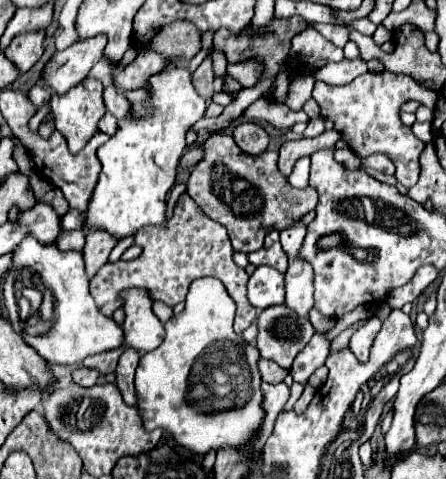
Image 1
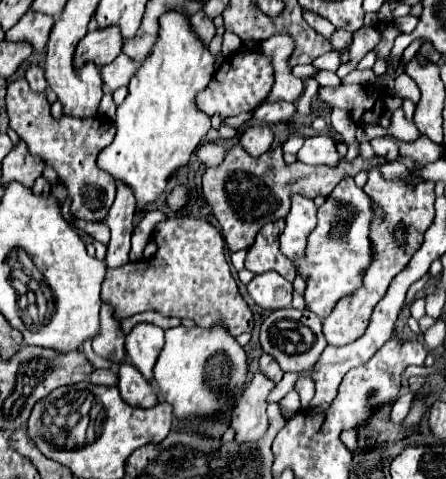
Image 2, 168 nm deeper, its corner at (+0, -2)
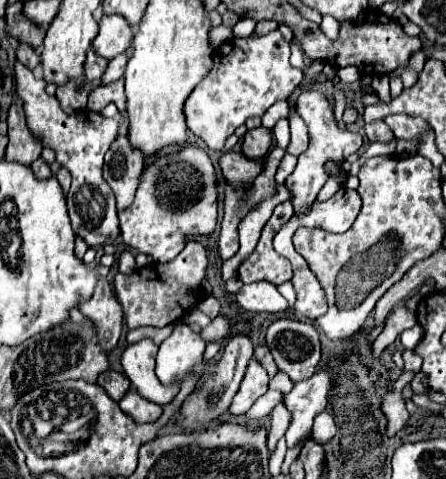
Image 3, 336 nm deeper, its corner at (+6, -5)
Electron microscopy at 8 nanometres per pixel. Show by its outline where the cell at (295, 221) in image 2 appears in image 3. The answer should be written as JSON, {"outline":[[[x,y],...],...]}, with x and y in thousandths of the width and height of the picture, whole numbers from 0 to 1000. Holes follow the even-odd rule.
{"outline":[[[695,188],[695,192],[677,192],[664,209],[664,230],[668,238],[682,246],[686,263],[691,263],[691,284],[695,284],[695,301],[686,309],[686,317],[677,317],[668,326],[668,347],[664,355],[646,367],[641,376],[641,388],[655,397],[655,426],[659,426],[659,438],[664,447],[673,447],[677,438],[695,438],[700,422],[709,418],[717,392],[726,388],[726,380],[740,372],[740,363],[731,359],[726,342],[735,334],[753,338],[753,342],[767,342],[785,322],[794,322],[812,301],[816,301],[816,288],[798,276],[785,276],[776,263],[762,263],[753,251],[749,251],[749,225],[740,217],[740,209],[713,192],[713,188]]]}

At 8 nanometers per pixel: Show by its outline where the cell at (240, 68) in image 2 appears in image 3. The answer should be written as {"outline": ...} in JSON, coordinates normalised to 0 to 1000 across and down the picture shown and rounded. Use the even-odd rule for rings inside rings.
{"outline":[[[628,63],[596,75],[520,79],[480,104],[475,125],[475,146],[413,213],[422,271],[475,313],[498,313],[507,288],[556,246],[587,242],[623,209],[646,209],[682,163],[677,146],[650,134],[650,96]]]}

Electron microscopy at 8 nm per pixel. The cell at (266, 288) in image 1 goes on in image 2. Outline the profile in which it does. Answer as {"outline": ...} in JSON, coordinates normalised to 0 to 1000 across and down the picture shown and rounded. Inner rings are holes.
{"outline":[[[619,566],[574,574],[552,599],[570,633],[583,637],[587,645],[614,649],[614,645],[655,637],[659,599],[646,582],[637,582],[632,574],[619,574]]]}

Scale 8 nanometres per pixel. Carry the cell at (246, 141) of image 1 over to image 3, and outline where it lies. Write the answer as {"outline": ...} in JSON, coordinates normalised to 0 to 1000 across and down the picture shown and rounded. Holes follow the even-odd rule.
{"outline":[[[583,263],[583,267],[570,267],[570,271],[556,271],[552,284],[547,284],[547,301],[543,301],[543,317],[565,330],[565,334],[578,334],[578,330],[592,330],[601,322],[610,305],[610,280],[601,267]]]}

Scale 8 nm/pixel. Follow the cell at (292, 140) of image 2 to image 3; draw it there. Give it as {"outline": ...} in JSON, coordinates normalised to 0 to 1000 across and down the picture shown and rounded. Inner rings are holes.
{"outline":[[[623,251],[619,263],[610,267],[610,280],[619,288],[619,301],[628,309],[641,309],[646,296],[650,296],[650,263],[646,263],[646,251]]]}

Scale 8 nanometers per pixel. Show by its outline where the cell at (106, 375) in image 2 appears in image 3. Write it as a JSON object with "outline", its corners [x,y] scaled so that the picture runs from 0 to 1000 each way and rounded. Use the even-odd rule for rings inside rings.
{"outline":[[[260,772],[233,777],[233,781],[220,789],[220,802],[224,802],[224,806],[247,823],[247,831],[256,831],[260,839],[269,839],[269,835],[278,831],[283,814],[291,814],[291,793],[287,793],[278,781],[260,777]]]}

